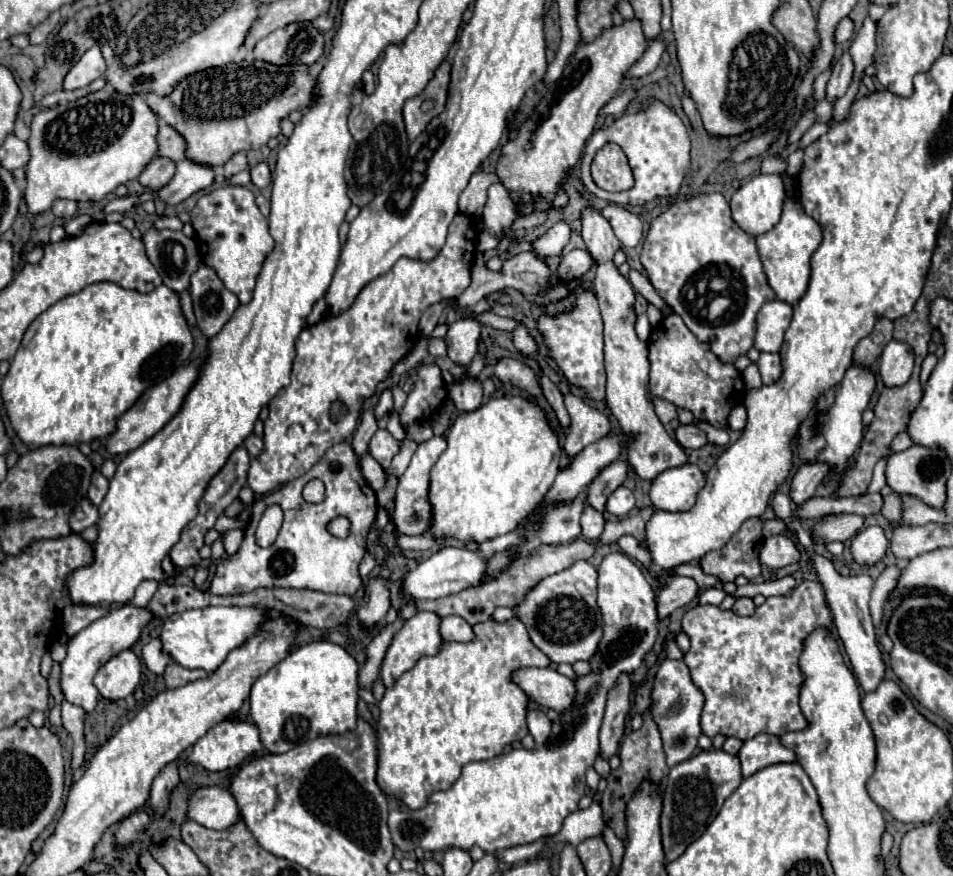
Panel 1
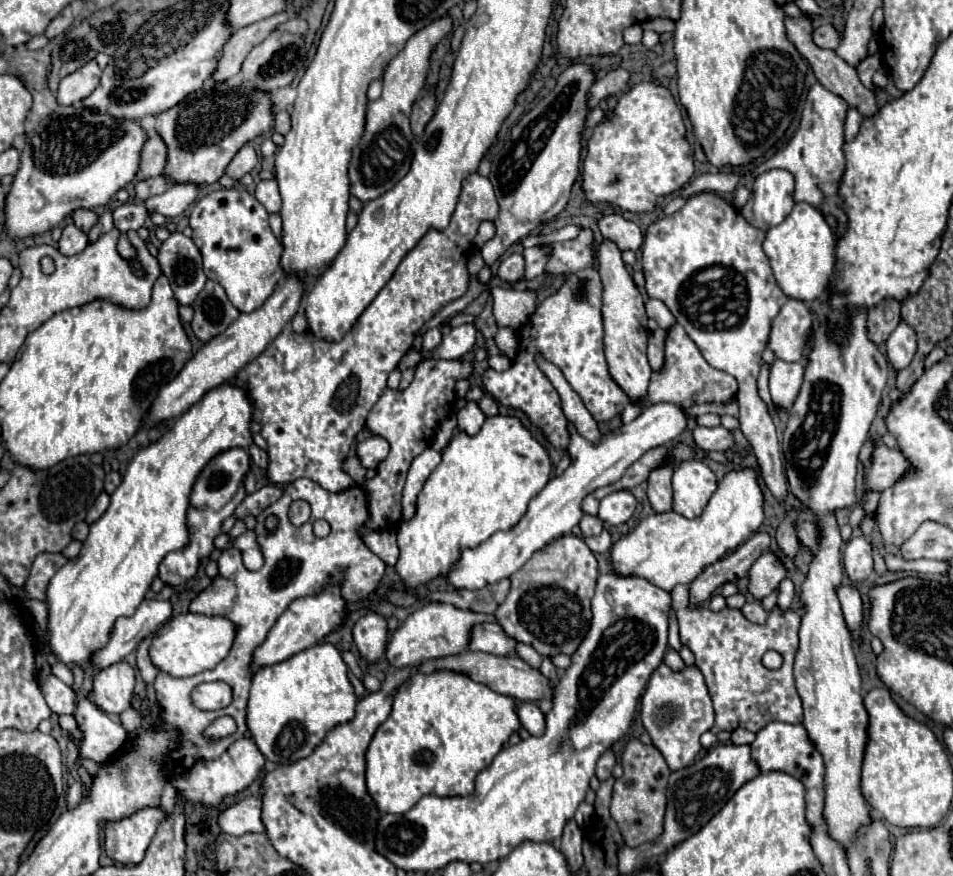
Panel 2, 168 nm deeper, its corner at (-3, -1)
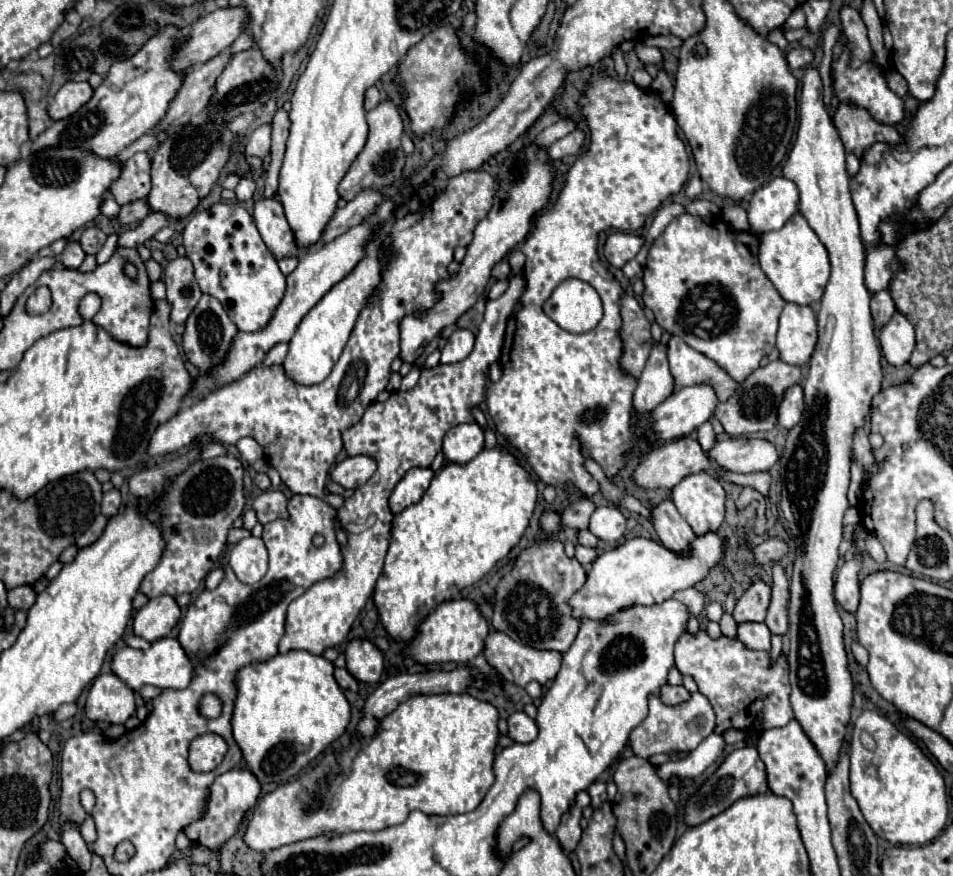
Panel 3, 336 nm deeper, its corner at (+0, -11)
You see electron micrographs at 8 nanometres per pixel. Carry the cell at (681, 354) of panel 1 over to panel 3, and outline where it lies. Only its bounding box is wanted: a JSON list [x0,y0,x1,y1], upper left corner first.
[668,337,738,401]

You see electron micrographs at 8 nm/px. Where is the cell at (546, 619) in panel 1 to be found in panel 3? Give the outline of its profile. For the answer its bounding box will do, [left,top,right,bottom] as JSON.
[492,539,586,653]

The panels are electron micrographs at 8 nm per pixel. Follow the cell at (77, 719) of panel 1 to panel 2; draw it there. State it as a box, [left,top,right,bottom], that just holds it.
[43,675,75,715]

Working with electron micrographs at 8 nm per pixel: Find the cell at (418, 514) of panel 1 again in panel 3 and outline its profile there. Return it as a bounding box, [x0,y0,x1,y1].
[390,467,434,515]

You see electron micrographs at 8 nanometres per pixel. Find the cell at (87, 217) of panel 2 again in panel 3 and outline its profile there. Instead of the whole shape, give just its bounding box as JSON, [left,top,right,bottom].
[80,227,106,255]

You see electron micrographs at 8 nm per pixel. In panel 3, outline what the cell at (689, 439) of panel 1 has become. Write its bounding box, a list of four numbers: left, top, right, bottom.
[708,437,778,473]

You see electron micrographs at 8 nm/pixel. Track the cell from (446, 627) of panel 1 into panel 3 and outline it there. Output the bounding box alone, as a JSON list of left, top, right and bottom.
[484,631,562,687]

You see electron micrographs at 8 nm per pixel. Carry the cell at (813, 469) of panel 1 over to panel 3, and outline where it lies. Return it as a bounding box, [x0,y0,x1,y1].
[766,563,788,635]

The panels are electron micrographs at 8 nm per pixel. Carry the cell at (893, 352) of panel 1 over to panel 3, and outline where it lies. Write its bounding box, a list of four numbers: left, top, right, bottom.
[880,313,914,367]

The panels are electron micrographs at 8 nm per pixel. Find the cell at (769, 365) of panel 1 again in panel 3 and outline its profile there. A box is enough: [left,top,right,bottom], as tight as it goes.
[778,385,804,429]

